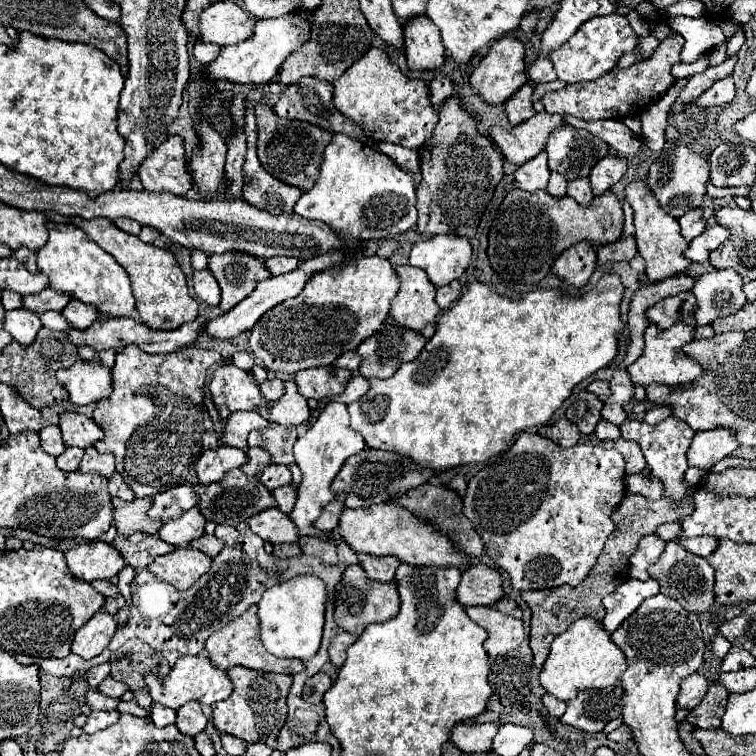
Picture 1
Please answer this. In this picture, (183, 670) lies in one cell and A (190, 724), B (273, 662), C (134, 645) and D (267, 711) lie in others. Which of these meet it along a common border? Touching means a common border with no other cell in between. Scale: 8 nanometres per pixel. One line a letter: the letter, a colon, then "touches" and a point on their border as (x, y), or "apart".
A: touches (191, 701)
B: touches (213, 664)
C: touches (154, 673)
D: touches (231, 691)

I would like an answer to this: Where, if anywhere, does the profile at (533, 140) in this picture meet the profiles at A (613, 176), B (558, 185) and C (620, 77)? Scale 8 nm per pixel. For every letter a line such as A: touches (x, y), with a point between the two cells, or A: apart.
A: apart
B: apart
C: touches (552, 113)

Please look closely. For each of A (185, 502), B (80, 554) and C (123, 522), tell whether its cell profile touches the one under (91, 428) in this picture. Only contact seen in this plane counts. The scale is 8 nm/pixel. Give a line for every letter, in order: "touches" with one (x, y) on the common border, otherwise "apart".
A: apart
B: apart
C: apart

